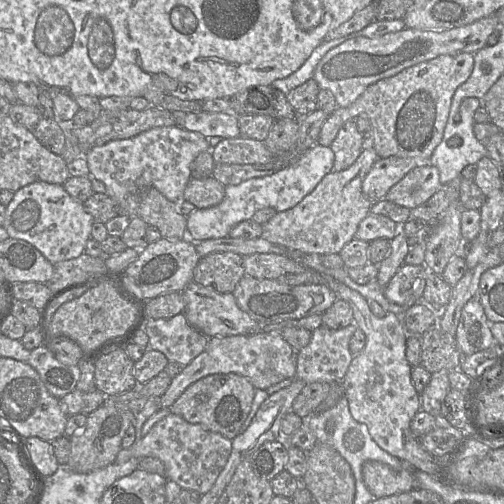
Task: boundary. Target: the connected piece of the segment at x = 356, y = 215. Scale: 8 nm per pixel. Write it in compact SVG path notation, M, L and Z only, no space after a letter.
M366 145L357 160L347 169L331 171L295 207L277 212L262 225L263 239L305 253L339 254L354 239L359 224L370 213L373 203L362 193L362 182L379 159L371 145Z

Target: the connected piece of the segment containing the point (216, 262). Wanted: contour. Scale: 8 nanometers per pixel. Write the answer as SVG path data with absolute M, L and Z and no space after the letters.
M216 252L201 257L193 275L193 282L219 293L233 293L245 276L244 257L233 252Z

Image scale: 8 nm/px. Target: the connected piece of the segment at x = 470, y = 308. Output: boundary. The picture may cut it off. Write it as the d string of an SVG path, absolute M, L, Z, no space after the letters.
M477 296L470 299L462 309L457 326L456 341L462 355L468 356L498 343L489 328L483 306Z

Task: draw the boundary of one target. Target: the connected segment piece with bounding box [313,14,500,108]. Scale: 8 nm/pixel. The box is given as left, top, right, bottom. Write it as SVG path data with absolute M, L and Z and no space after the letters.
M496 14L471 24L447 30L421 30L404 28L376 38L355 37L328 51L316 66L313 78L320 89L330 90L338 107L347 107L379 80L392 77L402 70L434 59L440 55L472 53L486 47L488 37L499 30Z

